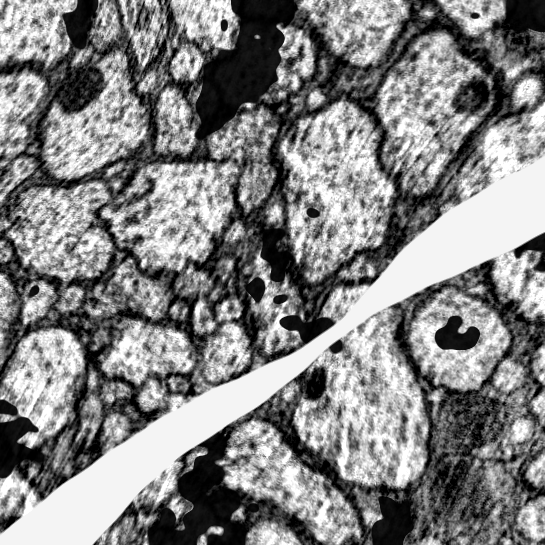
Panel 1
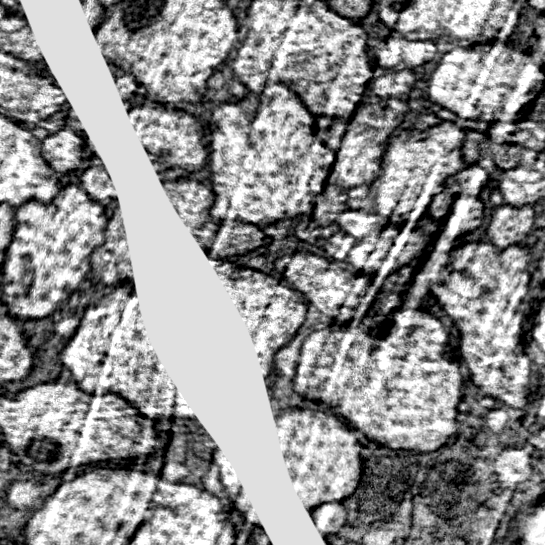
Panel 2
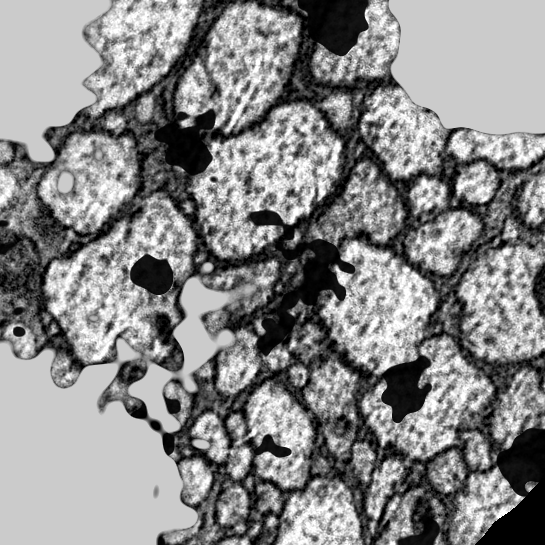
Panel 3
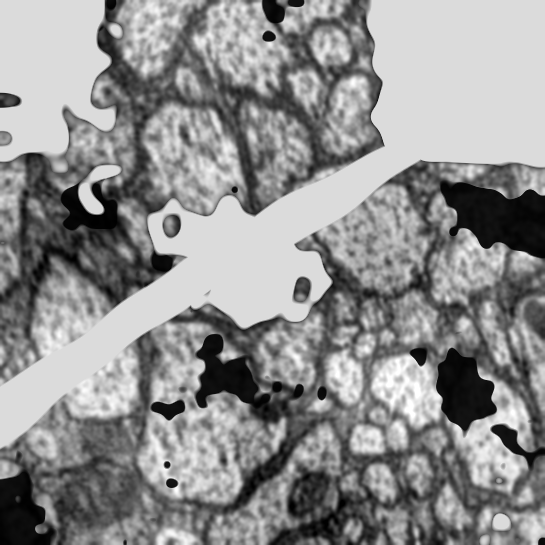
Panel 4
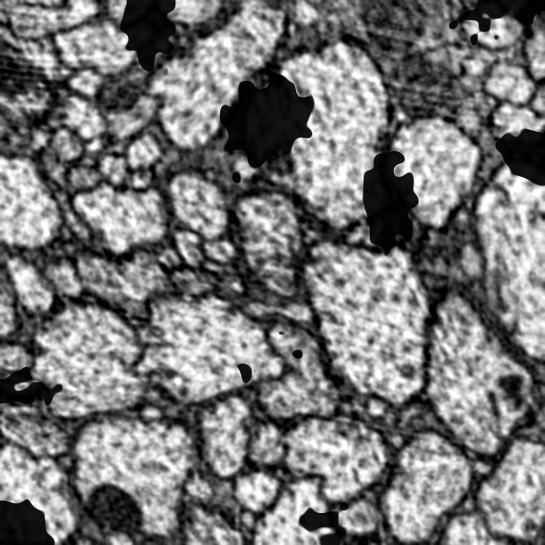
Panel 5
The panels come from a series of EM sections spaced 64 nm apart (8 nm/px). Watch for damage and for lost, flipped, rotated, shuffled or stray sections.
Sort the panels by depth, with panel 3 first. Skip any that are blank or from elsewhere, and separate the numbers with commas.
3, 4, 2, 1, 5

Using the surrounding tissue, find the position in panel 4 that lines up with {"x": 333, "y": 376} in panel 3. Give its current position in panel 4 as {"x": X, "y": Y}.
{"x": 404, "y": 310}

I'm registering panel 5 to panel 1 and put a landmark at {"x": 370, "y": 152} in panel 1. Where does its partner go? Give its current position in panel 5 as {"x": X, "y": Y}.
{"x": 415, "y": 348}

